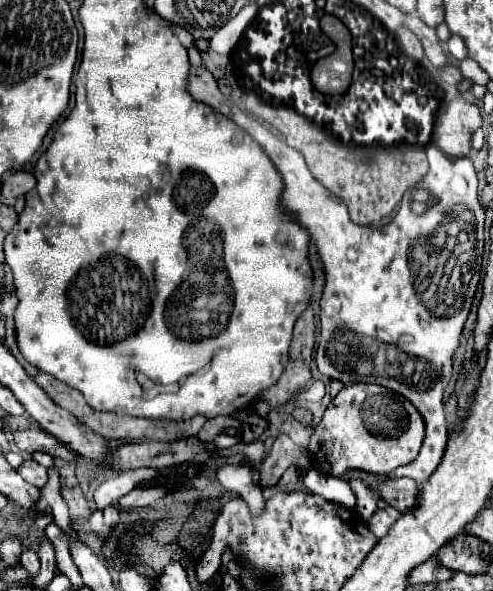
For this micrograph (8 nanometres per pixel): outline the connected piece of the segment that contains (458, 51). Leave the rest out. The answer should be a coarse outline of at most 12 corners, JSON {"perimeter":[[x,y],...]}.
{"perimeter":[[451,35],[447,49],[455,61],[467,57],[465,41]]}

